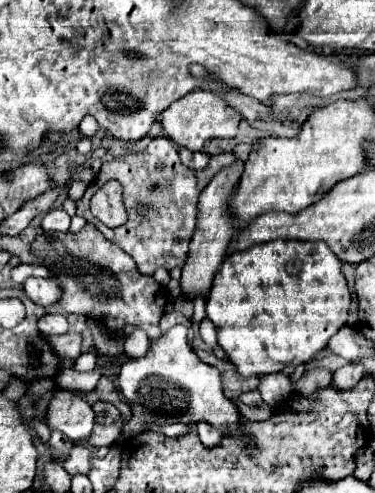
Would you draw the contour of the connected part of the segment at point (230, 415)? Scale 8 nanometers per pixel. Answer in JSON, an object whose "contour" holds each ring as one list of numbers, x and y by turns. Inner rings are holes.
{"contour":[[184,325,172,327,158,339,158,343,150,343,150,349,144,357,126,361,118,375,118,387,132,409,132,417,124,425,126,439,152,431,154,427,166,427,174,423,196,425,204,421,228,437,246,441,248,447,254,445,250,433,244,433,240,411,222,391,220,373,212,365,206,365,196,357,186,341]]}

